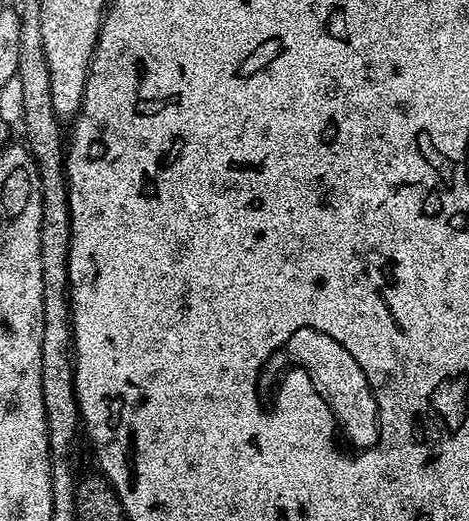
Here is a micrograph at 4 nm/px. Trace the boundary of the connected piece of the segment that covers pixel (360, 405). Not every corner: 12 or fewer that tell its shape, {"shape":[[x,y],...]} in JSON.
{"shape":[[316,328],[284,347],[359,451],[378,443],[364,368]]}

